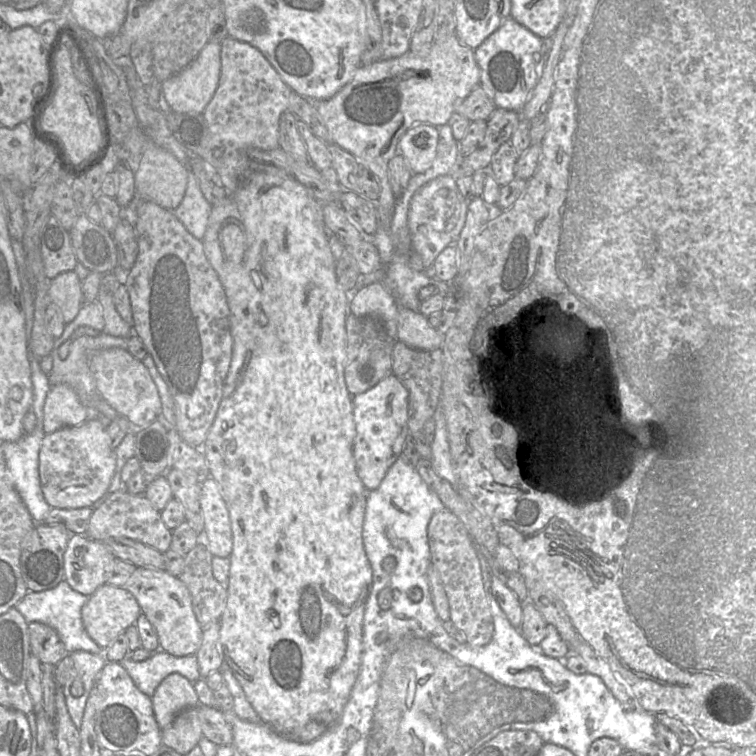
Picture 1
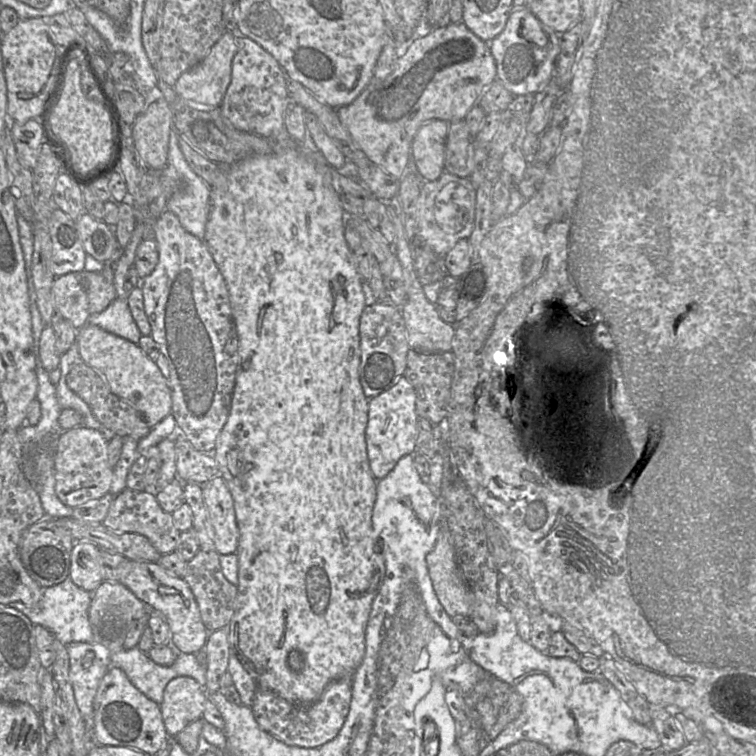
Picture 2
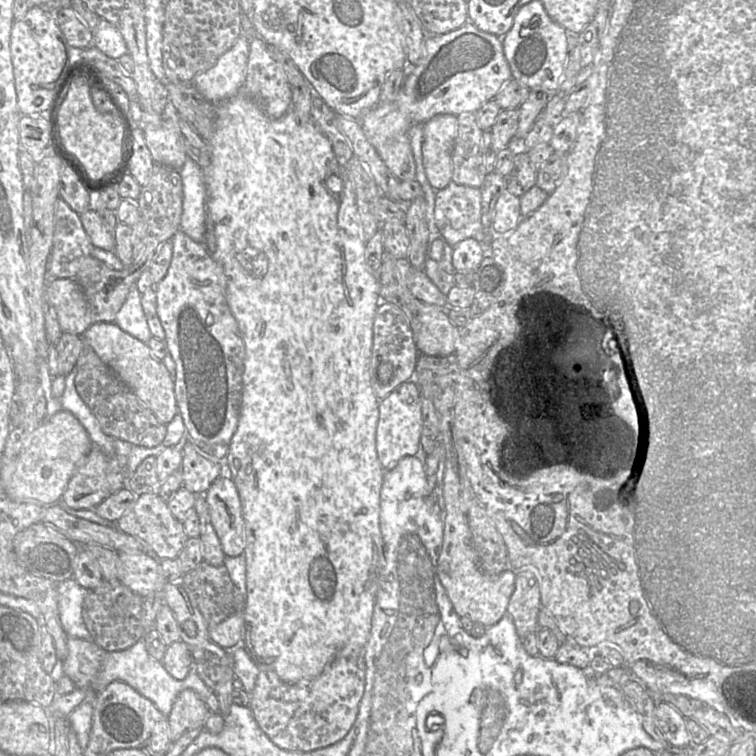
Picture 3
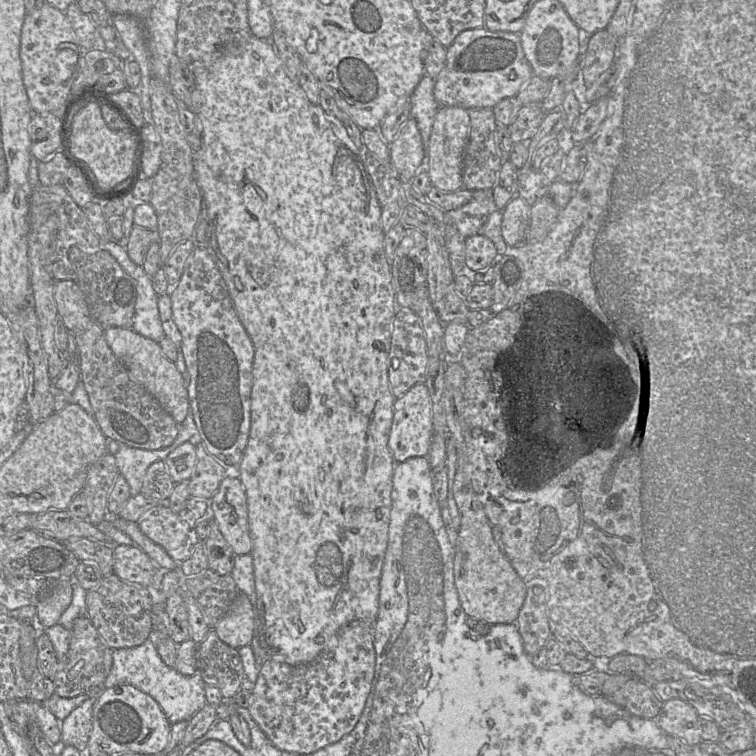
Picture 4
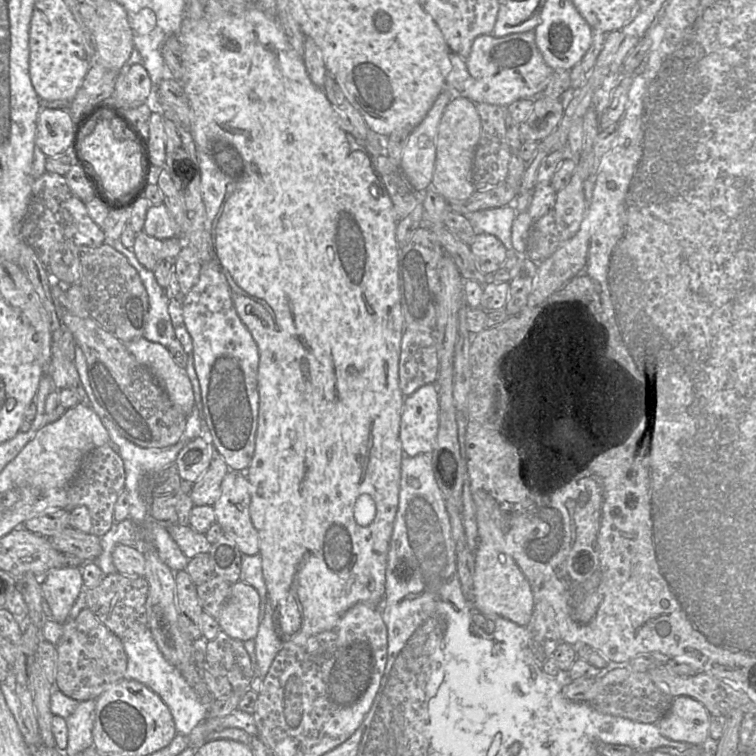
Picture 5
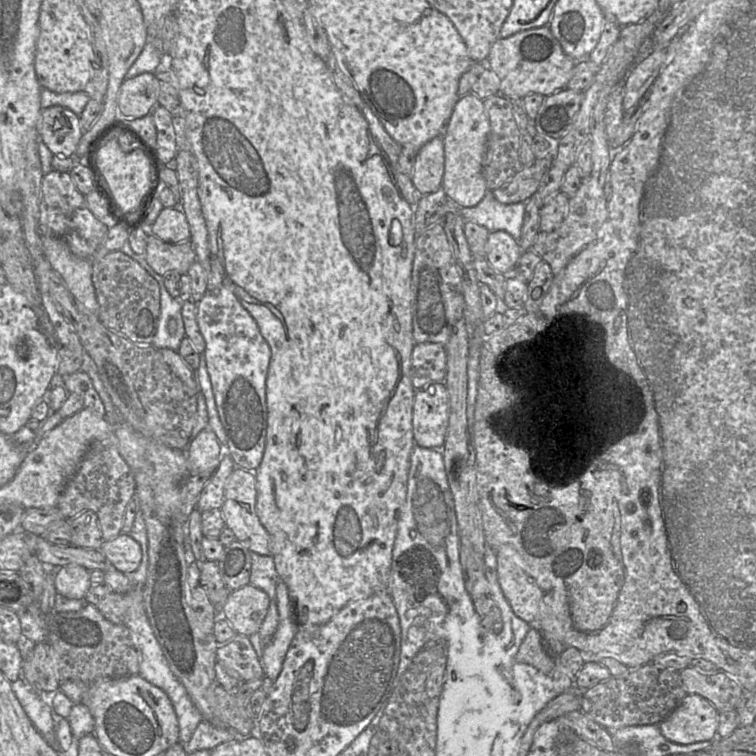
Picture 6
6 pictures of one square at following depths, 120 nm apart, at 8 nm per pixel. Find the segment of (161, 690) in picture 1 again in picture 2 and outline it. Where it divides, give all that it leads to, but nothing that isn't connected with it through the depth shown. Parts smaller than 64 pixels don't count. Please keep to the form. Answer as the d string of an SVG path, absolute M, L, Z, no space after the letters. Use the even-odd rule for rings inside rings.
M175 677L167 684L160 709L170 740L190 723L202 718L206 700L206 690L191 677Z

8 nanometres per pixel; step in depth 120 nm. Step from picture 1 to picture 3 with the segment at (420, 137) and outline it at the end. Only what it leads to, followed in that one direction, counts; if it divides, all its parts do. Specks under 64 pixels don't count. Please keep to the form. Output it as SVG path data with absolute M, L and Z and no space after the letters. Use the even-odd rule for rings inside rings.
M438 115L423 124L423 164L434 190L443 189L453 181L452 151L458 131L457 117Z

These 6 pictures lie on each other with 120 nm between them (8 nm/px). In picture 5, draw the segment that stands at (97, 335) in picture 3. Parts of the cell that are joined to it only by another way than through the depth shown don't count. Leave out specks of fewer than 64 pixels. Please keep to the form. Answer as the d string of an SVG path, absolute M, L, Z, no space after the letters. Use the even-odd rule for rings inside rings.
M144 337L129 341L125 346L152 372L175 407L189 416L195 406L192 383L185 368L175 363L167 347Z

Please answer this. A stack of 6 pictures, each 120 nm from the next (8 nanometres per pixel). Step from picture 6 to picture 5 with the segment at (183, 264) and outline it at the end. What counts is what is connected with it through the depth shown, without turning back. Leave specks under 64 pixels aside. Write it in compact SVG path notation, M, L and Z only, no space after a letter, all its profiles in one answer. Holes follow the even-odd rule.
M142 231L136 234L132 250L141 264L153 271L162 260L176 259L184 243L180 236L157 239Z

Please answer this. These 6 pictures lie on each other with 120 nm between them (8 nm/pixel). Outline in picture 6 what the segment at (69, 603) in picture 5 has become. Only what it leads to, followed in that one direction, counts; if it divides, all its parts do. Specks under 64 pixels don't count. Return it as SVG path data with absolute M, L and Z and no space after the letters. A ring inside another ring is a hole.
M75 564L59 568L54 577L57 594L68 599L83 599L92 585L91 571Z

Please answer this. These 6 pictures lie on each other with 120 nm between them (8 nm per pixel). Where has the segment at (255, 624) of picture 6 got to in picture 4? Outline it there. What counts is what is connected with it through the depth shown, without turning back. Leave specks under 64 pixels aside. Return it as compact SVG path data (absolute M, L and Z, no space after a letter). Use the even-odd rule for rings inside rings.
M240 593L213 630L232 648L251 644L255 635L255 611L250 599Z

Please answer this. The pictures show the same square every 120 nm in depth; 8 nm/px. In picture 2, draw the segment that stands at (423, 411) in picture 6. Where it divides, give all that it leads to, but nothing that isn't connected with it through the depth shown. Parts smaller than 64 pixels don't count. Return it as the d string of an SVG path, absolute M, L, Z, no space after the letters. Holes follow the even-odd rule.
M401 376L390 389L369 399L365 441L369 466L375 479L384 478L403 456L414 454L417 435L416 394L407 378Z

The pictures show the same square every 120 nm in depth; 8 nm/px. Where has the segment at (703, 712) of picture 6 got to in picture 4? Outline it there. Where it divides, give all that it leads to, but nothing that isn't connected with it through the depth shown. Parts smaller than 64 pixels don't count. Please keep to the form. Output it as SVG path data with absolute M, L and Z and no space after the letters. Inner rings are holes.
M681 699L664 702L656 722L667 735L678 737L689 746L702 742L701 718L692 706Z

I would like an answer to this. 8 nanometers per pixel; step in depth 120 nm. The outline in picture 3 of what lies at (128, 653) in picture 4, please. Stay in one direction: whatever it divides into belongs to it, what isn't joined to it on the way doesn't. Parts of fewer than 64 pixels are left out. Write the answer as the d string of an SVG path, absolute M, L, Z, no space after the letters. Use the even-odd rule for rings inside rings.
M141 639L128 649L107 653L100 672L88 688L80 689L76 687L68 695L57 695L48 709L52 715L67 719L75 708L85 700L94 700L97 694L113 681L122 681L130 685L142 696L153 702L166 717L170 714L177 696L183 690L193 690L205 703L207 698L213 693L198 674L194 661L187 677L177 680L167 672L162 662L156 660L147 652L144 639Z

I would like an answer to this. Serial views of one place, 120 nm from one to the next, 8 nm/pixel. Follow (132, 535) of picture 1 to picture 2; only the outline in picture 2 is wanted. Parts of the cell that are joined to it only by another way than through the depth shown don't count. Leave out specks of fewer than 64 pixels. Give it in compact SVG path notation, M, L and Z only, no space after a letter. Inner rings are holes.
M126 488L114 496L103 525L114 531L136 533L145 536L161 555L174 552L178 545L180 531L174 526L172 515L165 512L152 490L134 491Z

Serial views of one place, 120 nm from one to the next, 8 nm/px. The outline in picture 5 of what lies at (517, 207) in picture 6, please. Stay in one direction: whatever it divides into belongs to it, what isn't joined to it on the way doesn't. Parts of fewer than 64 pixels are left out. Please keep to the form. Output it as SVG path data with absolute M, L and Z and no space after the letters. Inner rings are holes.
M514 205L479 210L468 213L469 222L479 233L486 233L498 238L507 251L513 250L511 228L518 211Z

